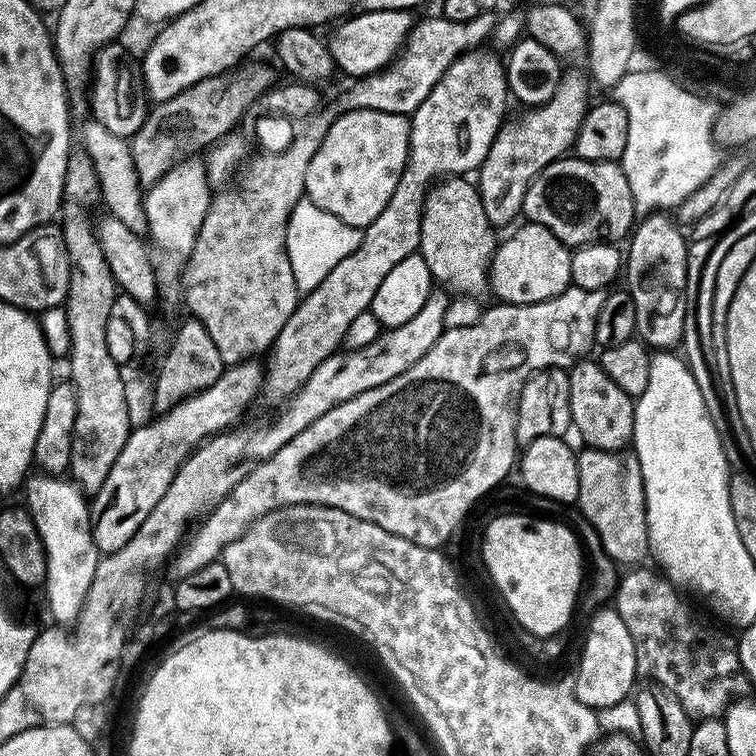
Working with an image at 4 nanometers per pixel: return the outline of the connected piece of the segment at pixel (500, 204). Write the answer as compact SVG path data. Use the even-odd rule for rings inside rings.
M565 71L550 102L540 104L536 108L528 108L520 124L505 123L494 138L490 154L486 154L478 169L482 206L486 206L486 218L490 218L493 226L508 224L516 215L519 217L530 181L546 166L561 159L567 153L564 152L567 148L569 151L575 145L576 135L590 107L590 80L583 71L580 72Z

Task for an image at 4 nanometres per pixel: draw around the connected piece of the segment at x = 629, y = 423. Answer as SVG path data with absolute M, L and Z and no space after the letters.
M585 358L573 364L568 372L570 382L570 414L572 428L585 441L589 448L623 452L632 443L634 430L634 410L636 409L633 397L621 390L606 370L595 359Z

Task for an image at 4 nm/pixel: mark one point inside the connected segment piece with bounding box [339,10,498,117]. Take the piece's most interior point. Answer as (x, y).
(435, 43)

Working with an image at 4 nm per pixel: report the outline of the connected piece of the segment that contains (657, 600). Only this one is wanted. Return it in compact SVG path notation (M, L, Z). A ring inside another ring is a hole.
M636 566L625 571L620 577L620 584L616 587L614 607L616 613L626 622L626 630L630 630L630 638L634 638L634 654L636 655L636 670L645 681L655 682L665 688L686 710L686 714L693 721L710 720L723 717L724 711L732 705L733 700L749 695L750 685L748 675L740 661L740 649L737 641L732 640L723 632L723 627L715 628L704 620L699 620L692 613L678 589L664 579L659 571L648 566Z

